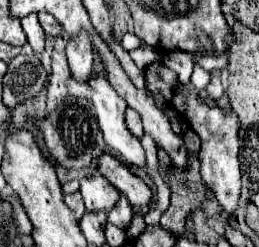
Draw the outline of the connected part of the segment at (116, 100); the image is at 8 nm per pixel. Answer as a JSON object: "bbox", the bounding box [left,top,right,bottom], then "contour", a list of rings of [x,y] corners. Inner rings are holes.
{"bbox":[86,74,146,166],"contour":[[[92,74],[86,80],[90,88],[90,100],[96,110],[96,118],[100,124],[100,130],[104,134],[104,140],[108,146],[116,150],[116,154],[122,156],[124,162],[134,166],[144,166],[146,156],[140,140],[132,136],[132,132],[126,128],[124,112],[128,108],[126,100],[112,88],[108,82],[108,74]]]}

